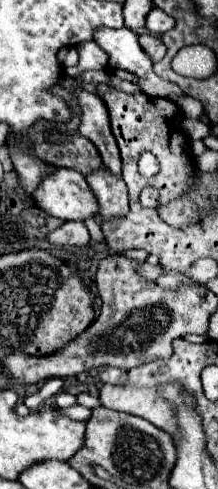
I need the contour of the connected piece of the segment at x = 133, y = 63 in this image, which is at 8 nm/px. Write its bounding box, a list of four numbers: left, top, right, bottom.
[95,27,185,97]

